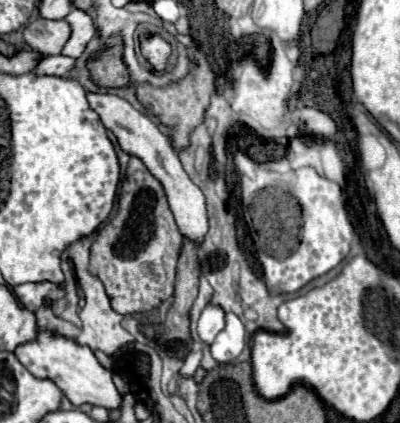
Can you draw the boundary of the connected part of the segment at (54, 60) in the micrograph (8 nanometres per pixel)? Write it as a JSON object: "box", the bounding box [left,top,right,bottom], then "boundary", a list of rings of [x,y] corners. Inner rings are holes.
{"box":[32,54,74,76],"boundary":[[[64,54],[42,56],[38,60],[38,66],[32,72],[34,74],[50,74],[50,76],[66,76],[72,66],[74,66],[74,60],[66,58]]]}

